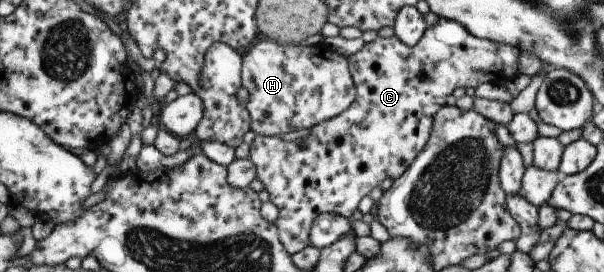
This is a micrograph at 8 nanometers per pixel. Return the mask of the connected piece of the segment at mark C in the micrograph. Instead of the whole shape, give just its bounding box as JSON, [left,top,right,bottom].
[249,18,519,255]

